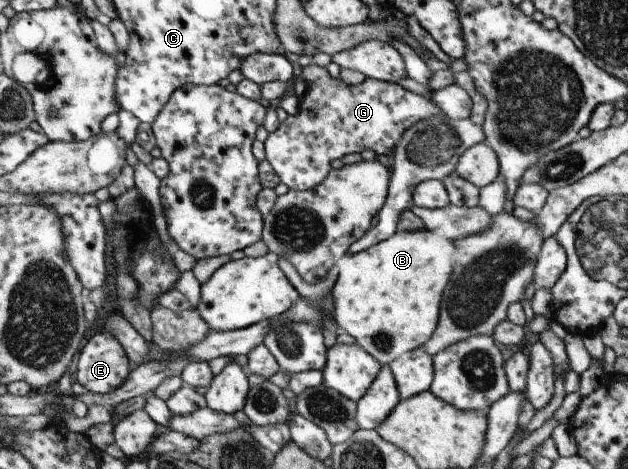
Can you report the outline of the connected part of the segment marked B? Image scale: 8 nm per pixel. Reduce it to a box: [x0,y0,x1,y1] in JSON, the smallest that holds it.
[332,228,454,366]

